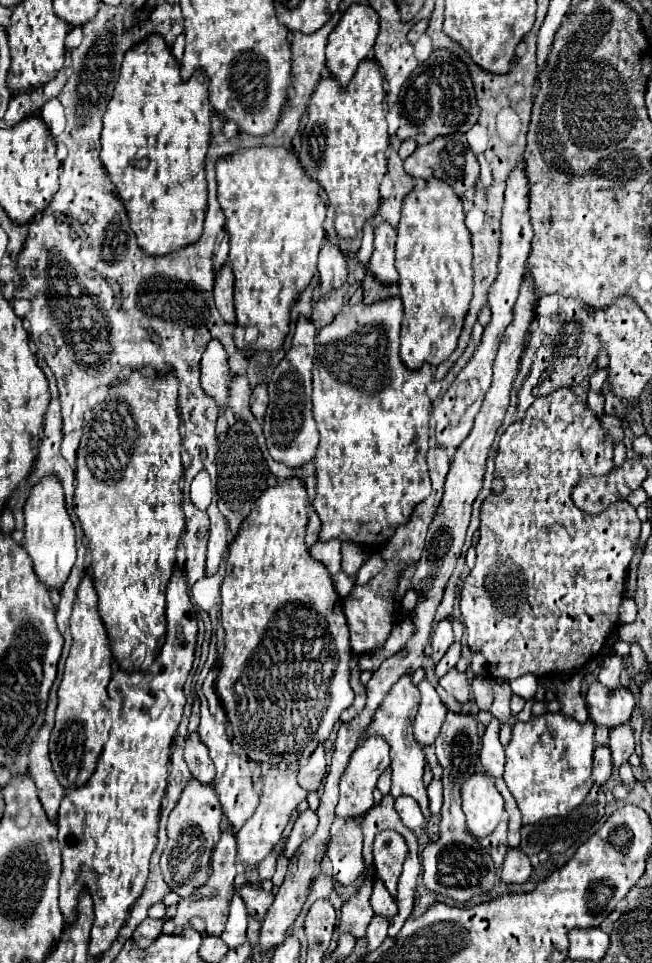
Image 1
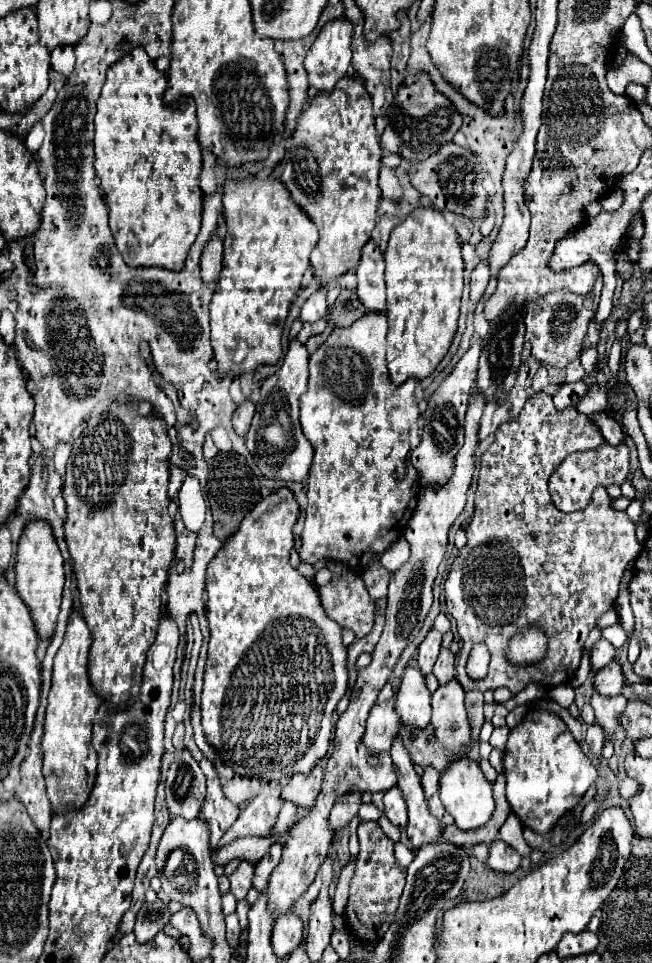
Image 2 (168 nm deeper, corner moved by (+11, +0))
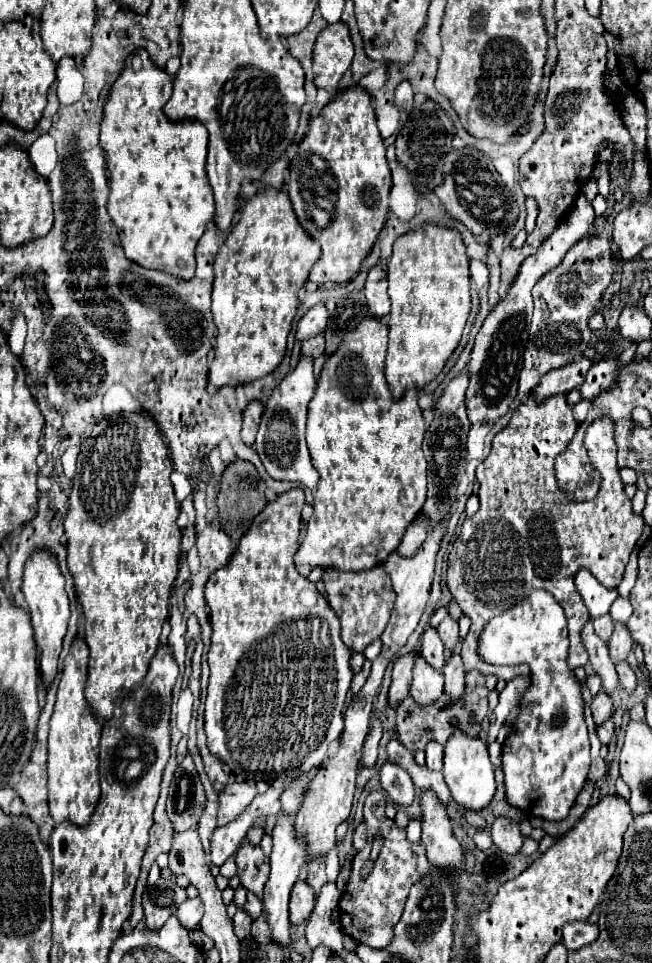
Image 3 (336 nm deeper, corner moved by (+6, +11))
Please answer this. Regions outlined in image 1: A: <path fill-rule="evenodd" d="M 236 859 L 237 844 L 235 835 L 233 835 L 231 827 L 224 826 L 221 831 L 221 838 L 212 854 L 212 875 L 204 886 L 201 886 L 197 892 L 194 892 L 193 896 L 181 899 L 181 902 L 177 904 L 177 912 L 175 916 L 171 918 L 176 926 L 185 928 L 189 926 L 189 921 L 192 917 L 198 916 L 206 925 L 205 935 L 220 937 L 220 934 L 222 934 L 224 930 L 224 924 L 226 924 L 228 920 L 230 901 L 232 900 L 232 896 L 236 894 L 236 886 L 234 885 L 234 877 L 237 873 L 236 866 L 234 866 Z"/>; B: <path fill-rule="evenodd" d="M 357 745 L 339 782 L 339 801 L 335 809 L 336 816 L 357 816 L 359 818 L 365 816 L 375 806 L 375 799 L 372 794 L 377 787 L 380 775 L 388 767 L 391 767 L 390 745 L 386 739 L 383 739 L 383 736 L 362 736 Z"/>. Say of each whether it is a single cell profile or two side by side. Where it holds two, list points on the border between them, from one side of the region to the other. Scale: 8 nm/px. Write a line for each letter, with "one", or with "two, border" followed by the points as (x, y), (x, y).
A: one
B: one

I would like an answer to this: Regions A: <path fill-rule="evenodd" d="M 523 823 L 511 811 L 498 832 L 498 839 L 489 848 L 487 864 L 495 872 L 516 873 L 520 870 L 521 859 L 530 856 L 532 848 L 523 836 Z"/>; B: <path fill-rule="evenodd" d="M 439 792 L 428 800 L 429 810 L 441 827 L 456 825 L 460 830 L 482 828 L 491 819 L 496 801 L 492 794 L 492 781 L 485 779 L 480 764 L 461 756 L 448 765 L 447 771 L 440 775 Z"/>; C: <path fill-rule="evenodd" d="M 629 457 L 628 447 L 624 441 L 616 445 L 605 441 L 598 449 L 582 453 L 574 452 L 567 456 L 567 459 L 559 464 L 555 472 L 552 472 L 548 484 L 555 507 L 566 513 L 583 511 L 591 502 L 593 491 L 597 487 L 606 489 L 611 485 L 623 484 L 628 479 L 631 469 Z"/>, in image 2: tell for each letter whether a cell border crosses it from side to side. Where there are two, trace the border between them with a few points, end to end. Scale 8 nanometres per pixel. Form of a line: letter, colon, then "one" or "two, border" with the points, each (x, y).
A: two, border (498, 839), (502, 839), (521, 857)
B: two, border (438, 792), (440, 802), (453, 819), (454, 824)
C: one

